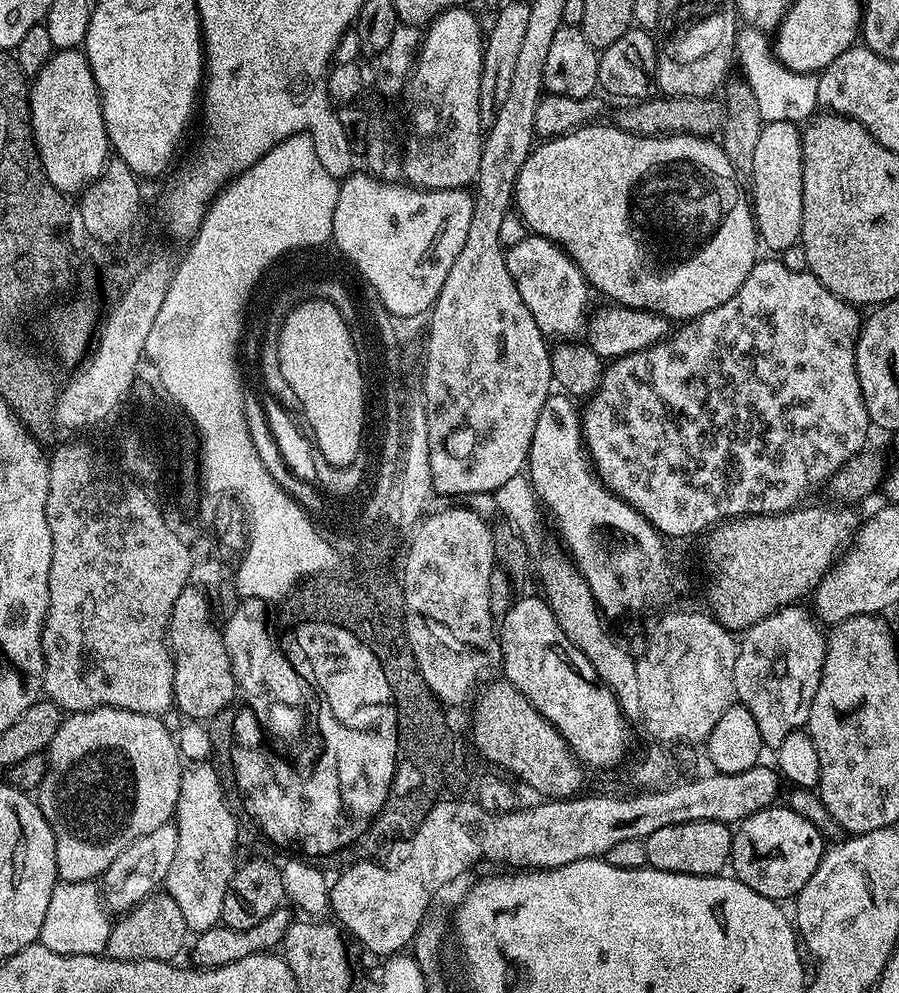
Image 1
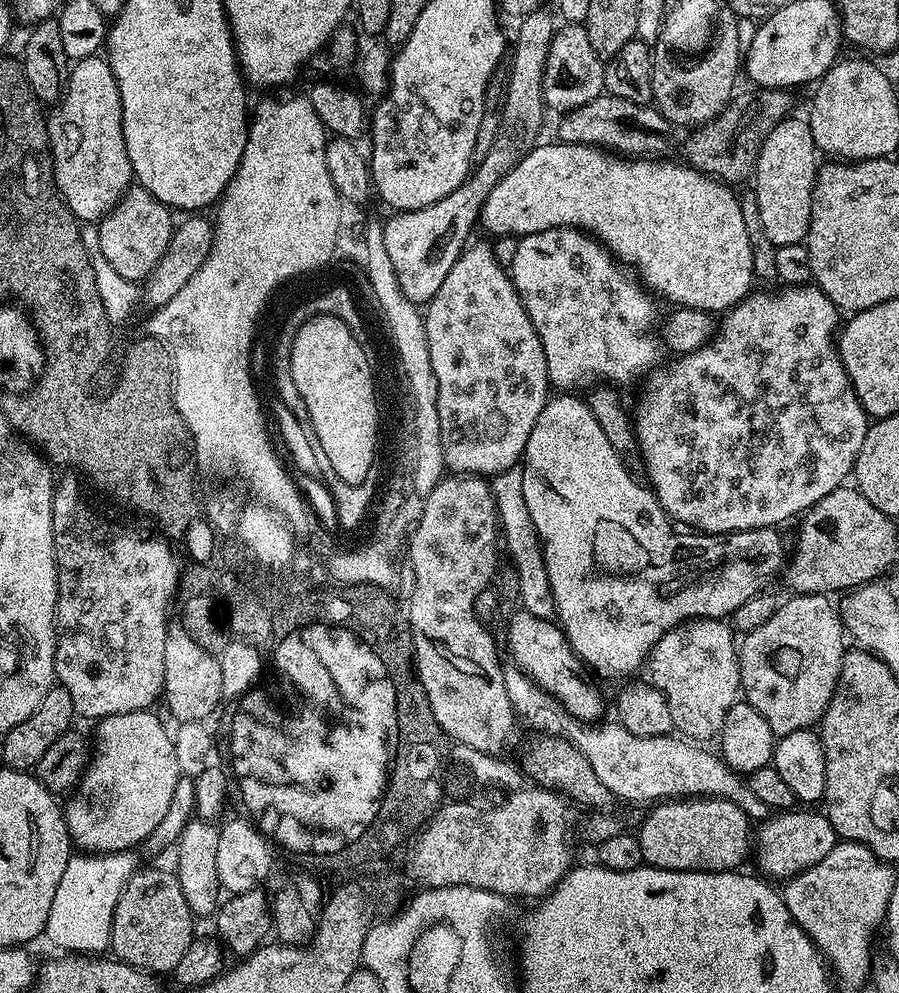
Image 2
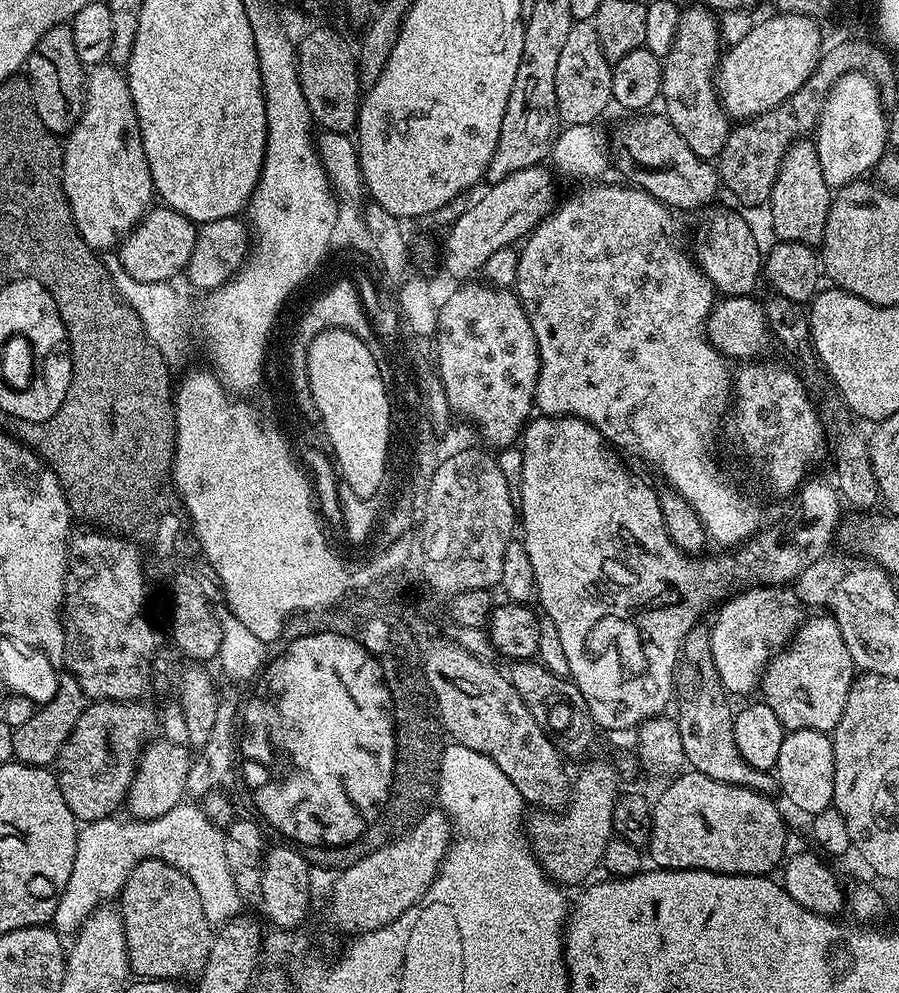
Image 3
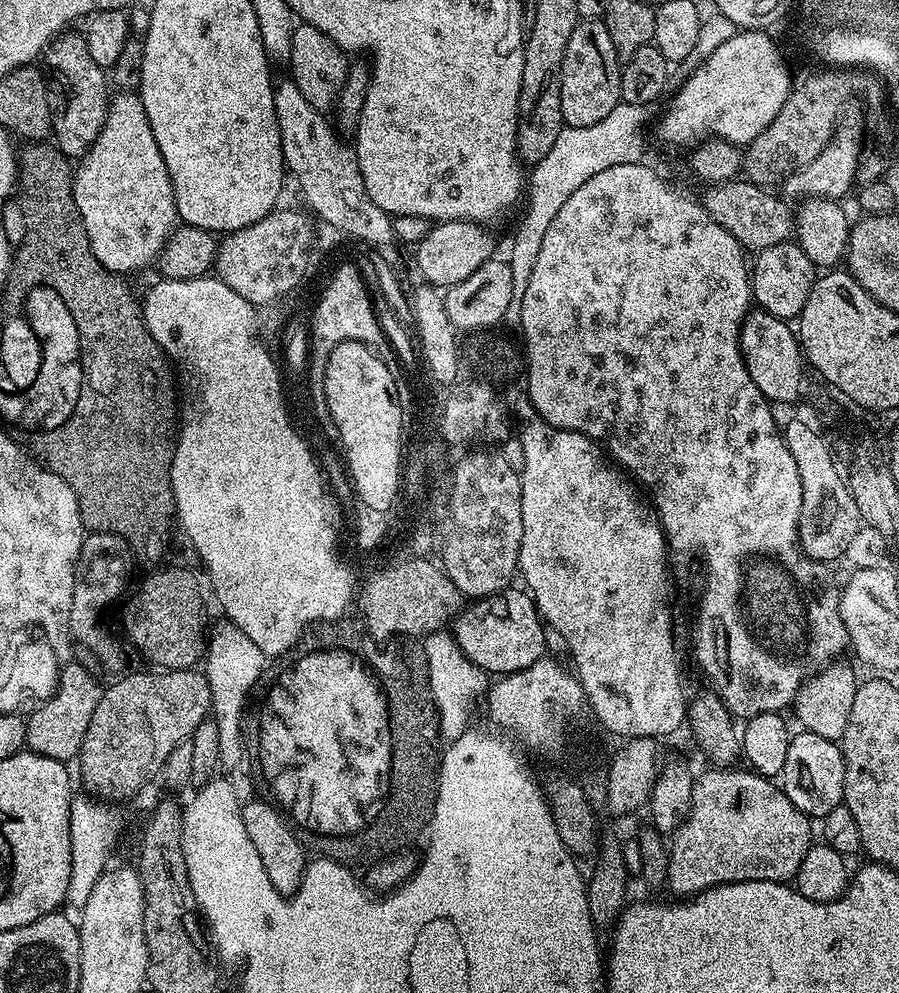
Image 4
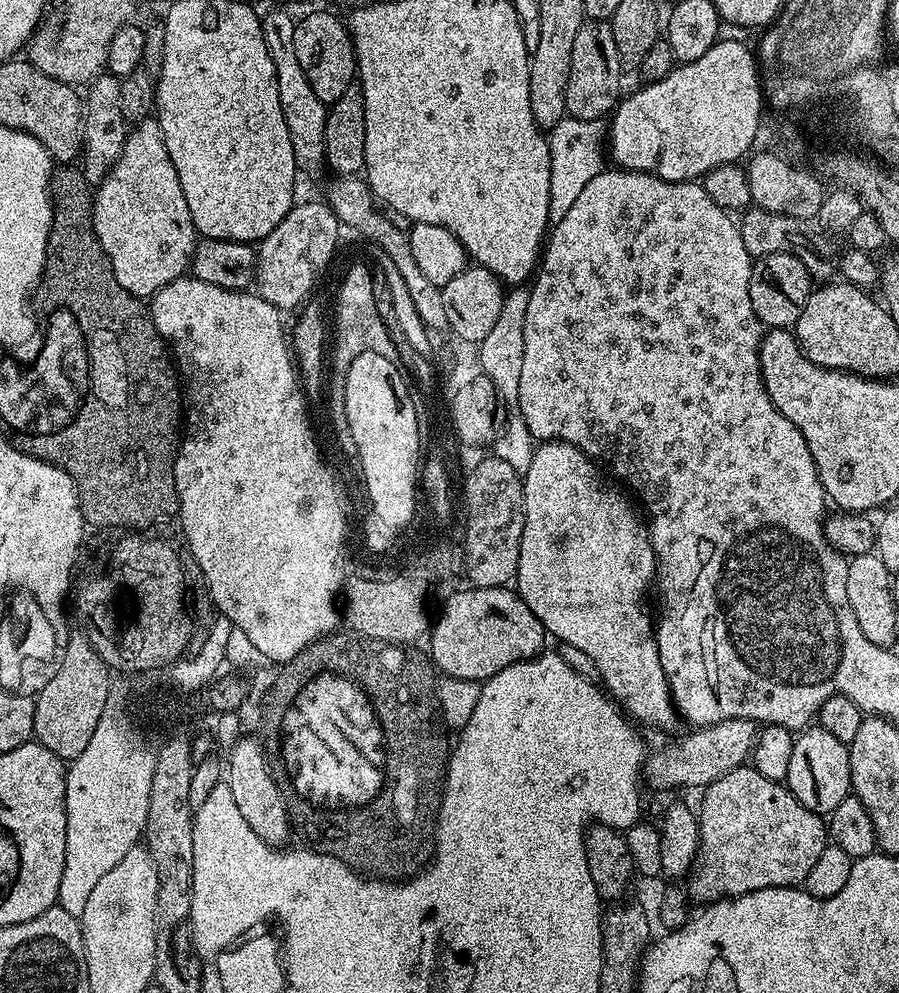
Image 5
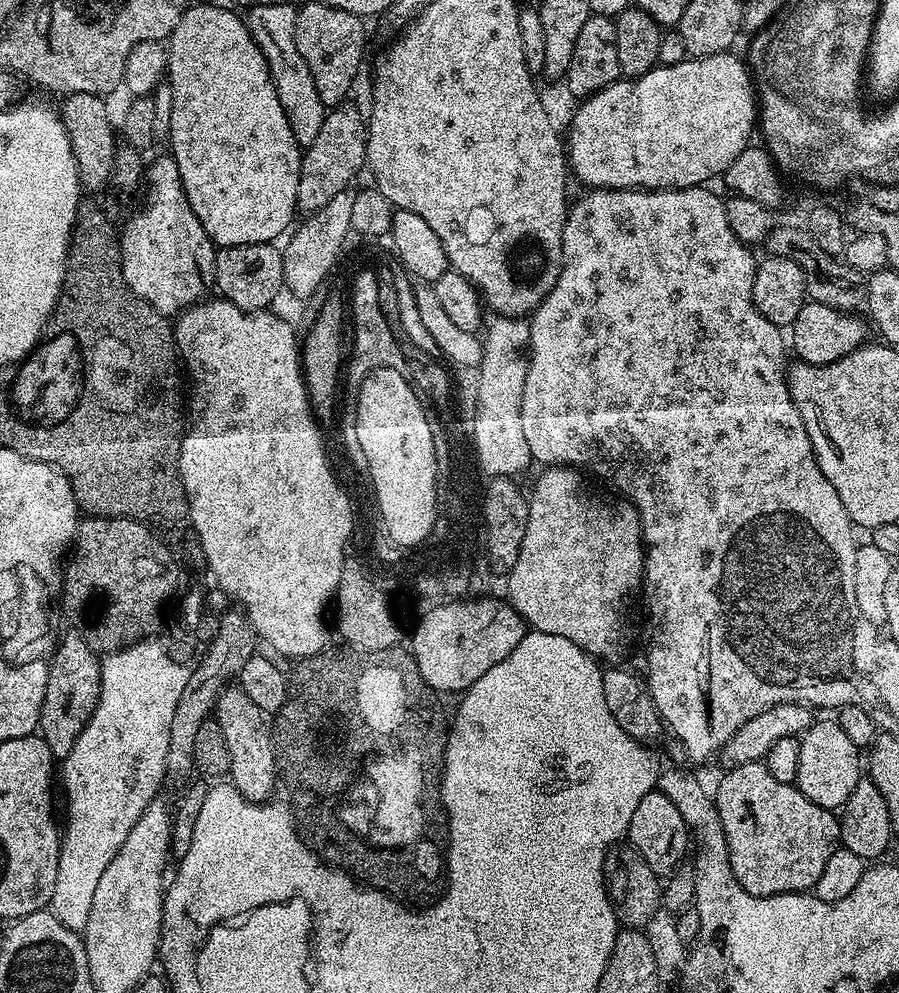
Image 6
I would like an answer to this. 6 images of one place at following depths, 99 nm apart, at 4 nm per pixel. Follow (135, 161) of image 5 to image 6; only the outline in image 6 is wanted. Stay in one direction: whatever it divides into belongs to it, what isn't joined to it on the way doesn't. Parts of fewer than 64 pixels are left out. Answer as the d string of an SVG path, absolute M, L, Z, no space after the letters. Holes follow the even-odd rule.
M164 154L151 163L152 189L148 206L143 215L130 220L123 231L122 274L127 275L128 283L136 292L147 296L146 302L154 306L154 310L172 318L209 295L216 278L218 248L206 230L202 230L202 222L198 222L198 214L194 214L186 198L178 162L171 154Z

